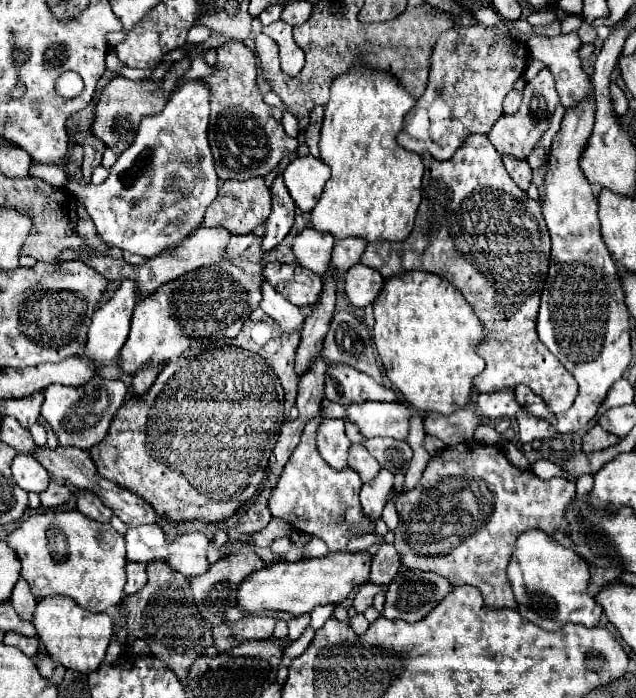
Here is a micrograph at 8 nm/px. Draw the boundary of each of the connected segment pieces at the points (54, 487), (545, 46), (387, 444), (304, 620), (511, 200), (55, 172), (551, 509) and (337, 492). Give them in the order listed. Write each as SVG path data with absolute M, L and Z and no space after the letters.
M51 481L49 487L43 493L39 493L39 497L41 497L41 505L51 509L51 507L63 505L71 497L71 491L65 485L59 485L59 483Z
M513 21L507 25L509 29L515 29L519 33L525 33L529 37L527 41L527 47L533 55L533 59L541 61L543 65L547 65L547 68L553 73L555 77L555 83L557 83L557 93L561 97L561 105L565 109L577 105L589 91L591 91L591 81L589 81L589 75L581 69L581 61L577 57L577 51L581 47L581 41L579 41L579 35L577 33L569 33L569 35L557 35L557 37L543 37L543 35L537 35L533 31L533 27L527 23L527 21Z
M345 425L347 437L351 439L351 443L361 443L365 445L365 449L377 459L377 463L391 471L391 473L405 473L407 465L413 457L411 447L407 445L407 441L399 441L399 439L383 439L383 437L375 437L375 439L365 439L361 437L361 433L357 433L357 429L353 425Z
M299 615L299 617L293 617L287 621L289 625L289 639L295 641L301 637L301 633L309 627L309 615Z
M471 135L467 137L467 141L459 147L459 151L447 159L447 161L437 161L433 159L429 153L423 153L423 163L425 163L425 175L423 175L423 187L421 187L421 205L419 205L419 211L417 211L417 219L415 219L415 227L411 231L411 235L405 239L405 241L375 241L375 245L367 245L363 257L361 257L361 263L379 271L385 279L387 277L393 277L393 275L401 275L405 271L429 271L429 273L435 273L435 275L441 275L445 279L449 279L463 295L465 299L473 305L473 309L477 311L479 319L485 323L485 329L487 329L487 343L481 347L481 355L485 357L485 369L483 373L479 373L473 381L473 387L479 391L479 393L495 393L495 391L503 391L503 389L515 389L517 385L527 385L535 395L539 395L547 409L551 413L563 413L567 411L575 397L577 397L577 381L573 379L573 375L551 355L551 351L545 349L545 345L539 341L537 337L537 329L535 329L535 321L537 321L537 315L539 315L539 297L541 297L541 291L543 291L543 281L547 277L547 267L549 267L549 249L551 249L551 239L549 239L549 231L547 231L547 225L545 225L545 219L541 215L541 203L539 201L533 201L529 203L529 195L525 191L521 191L513 181L511 177L505 173L503 169L503 161L501 161L501 155L495 151L495 147L491 145L489 137L487 135Z
M35 161L29 167L31 177L39 177L55 187L63 187L67 183L67 175L61 165L35 165Z
M473 441L445 447L439 455L431 457L419 485L413 491L401 493L397 497L399 525L395 529L395 549L401 557L401 563L409 569L439 573L455 587L475 585L489 607L515 609L515 597L505 575L513 543L523 529L531 527L537 527L549 535L553 535L557 527L567 533L567 521L563 519L563 513L571 497L575 497L575 481L563 477L541 481L535 473L513 467L499 445L483 445Z
M311 419L301 433L299 445L283 467L279 481L271 491L267 507L273 517L289 523L293 531L323 539L329 551L345 551L351 537L373 533L375 521L371 521L371 517L367 517L361 509L359 475L353 469L331 469L331 465L327 465L317 451L315 431L317 419Z

